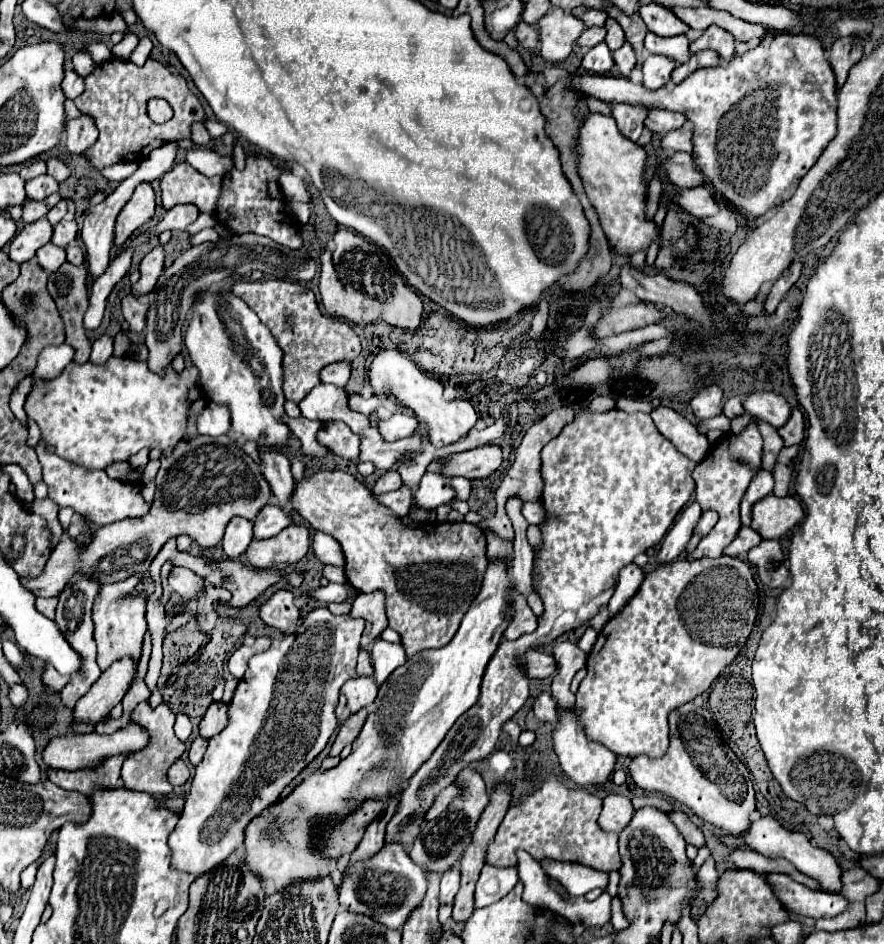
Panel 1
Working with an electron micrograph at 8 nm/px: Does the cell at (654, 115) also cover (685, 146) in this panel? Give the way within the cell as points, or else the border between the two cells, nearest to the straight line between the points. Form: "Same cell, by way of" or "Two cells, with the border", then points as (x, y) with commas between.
Two cells, with the border (662, 136), (667, 134), (667, 132), (671, 132), (671, 130), (678, 130), (688, 121)

